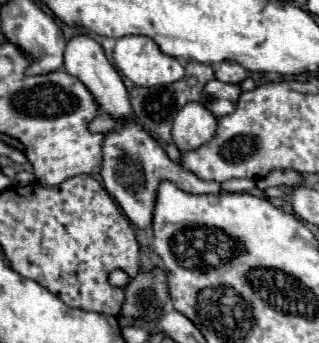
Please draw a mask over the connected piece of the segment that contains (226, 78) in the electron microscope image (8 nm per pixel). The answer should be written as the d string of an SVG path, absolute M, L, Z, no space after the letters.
M222 62L222 64L216 66L214 76L216 76L218 80L222 80L222 82L240 84L240 82L248 76L248 72L246 72L246 68L242 68L240 64L234 64L234 62Z

